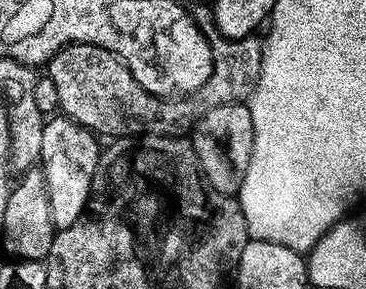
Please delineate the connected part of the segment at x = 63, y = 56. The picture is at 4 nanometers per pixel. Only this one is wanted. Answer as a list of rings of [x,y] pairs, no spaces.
[[[214,22],[205,23],[203,29],[204,37],[210,42],[212,73],[194,95],[185,96],[183,100],[161,100],[159,96],[150,95],[138,84],[124,61],[96,44],[66,45],[46,65],[46,75],[58,90],[59,111],[75,124],[101,137],[187,137],[197,122],[214,110],[214,106],[245,103],[255,90],[262,70],[264,46],[259,35],[231,40],[220,33]]]

